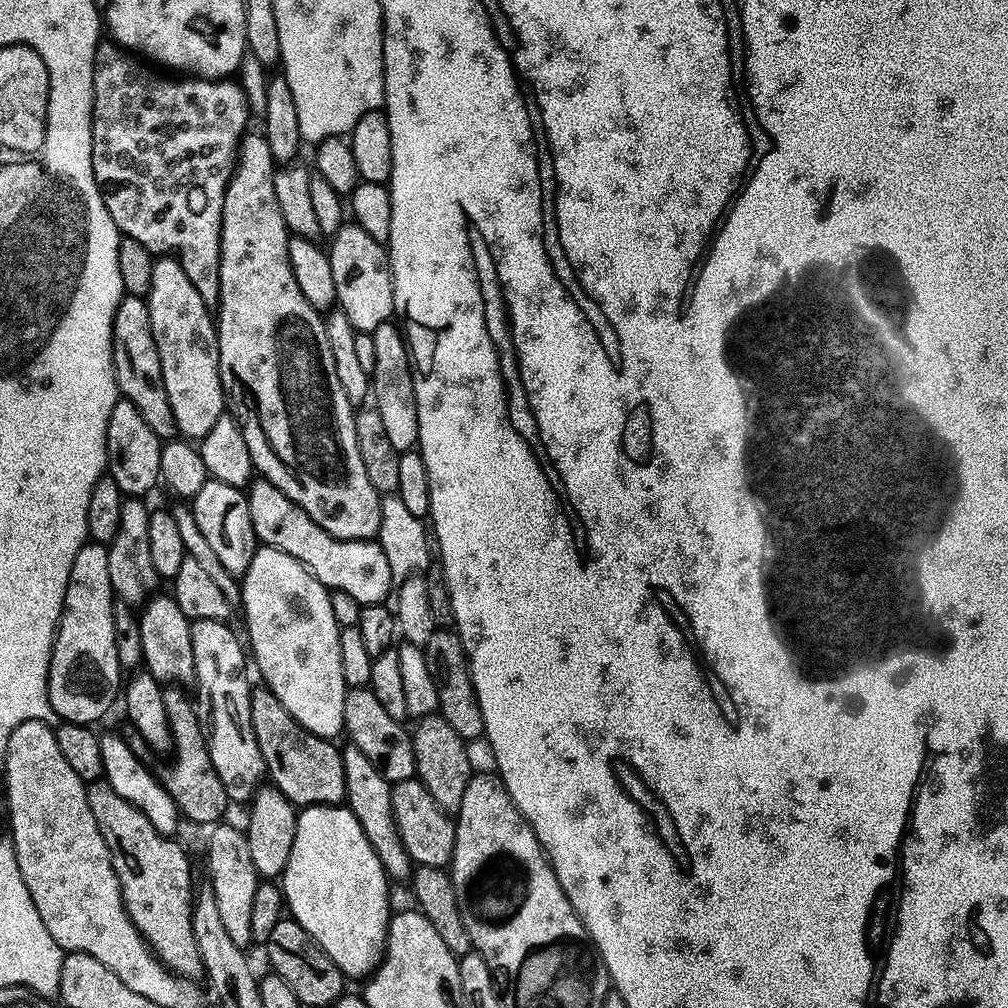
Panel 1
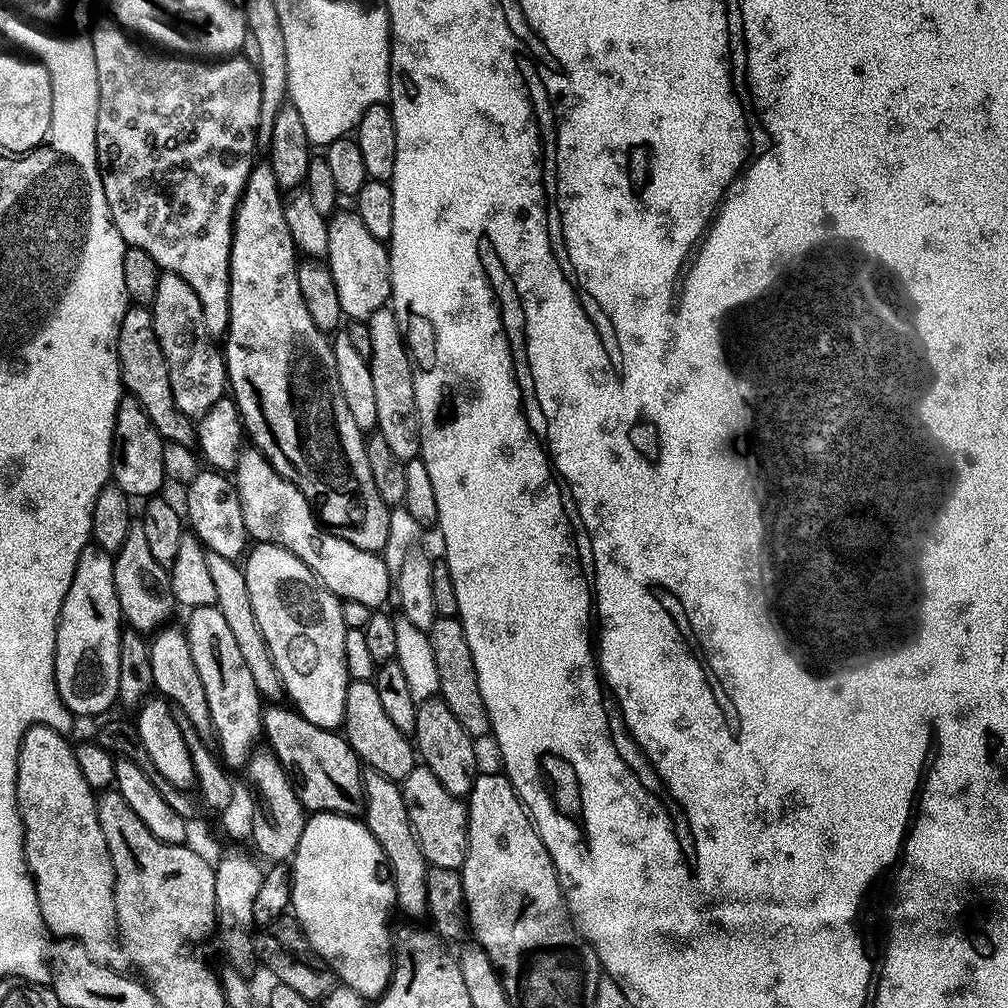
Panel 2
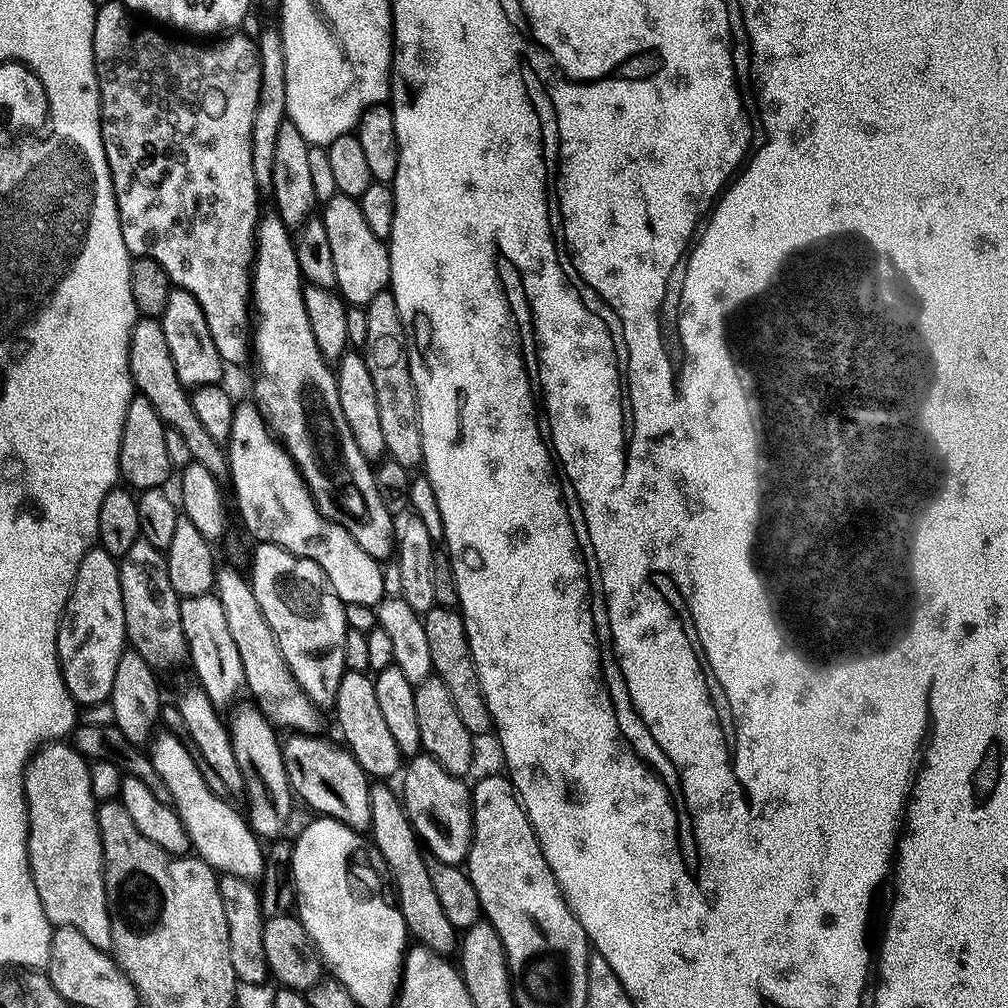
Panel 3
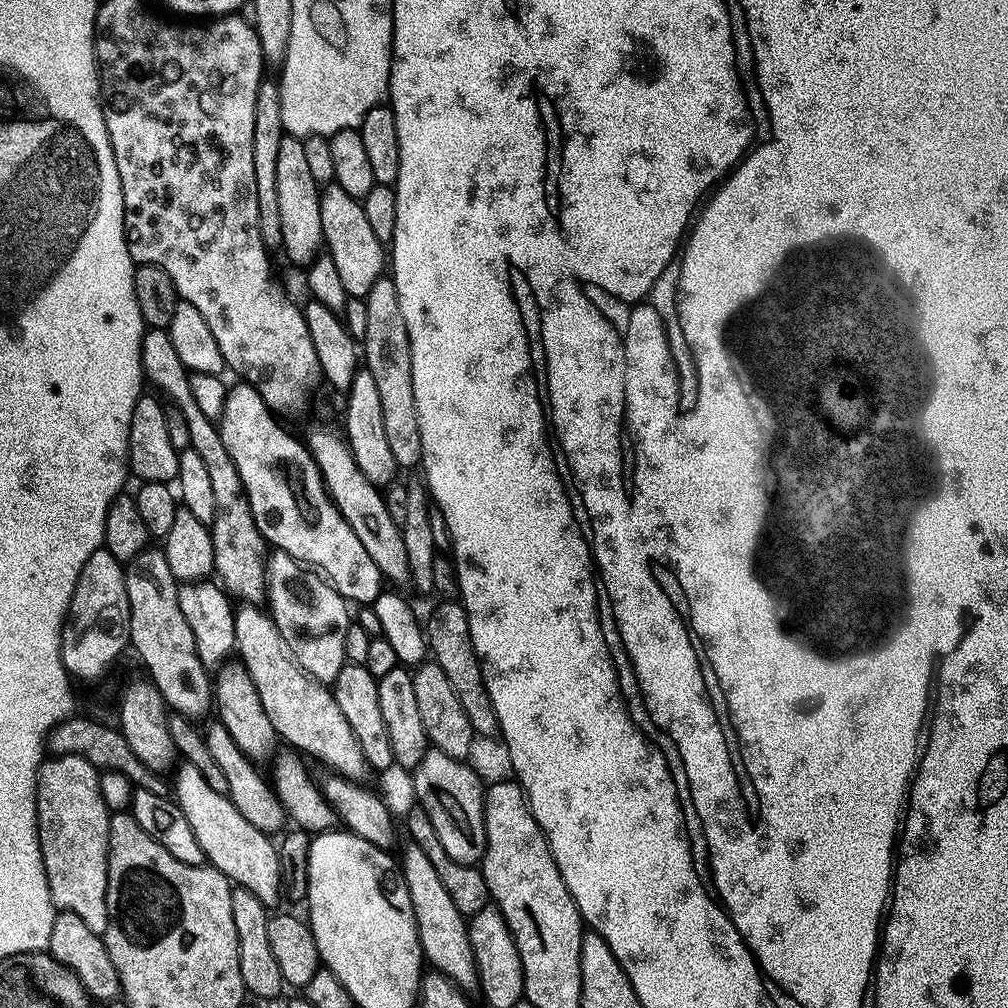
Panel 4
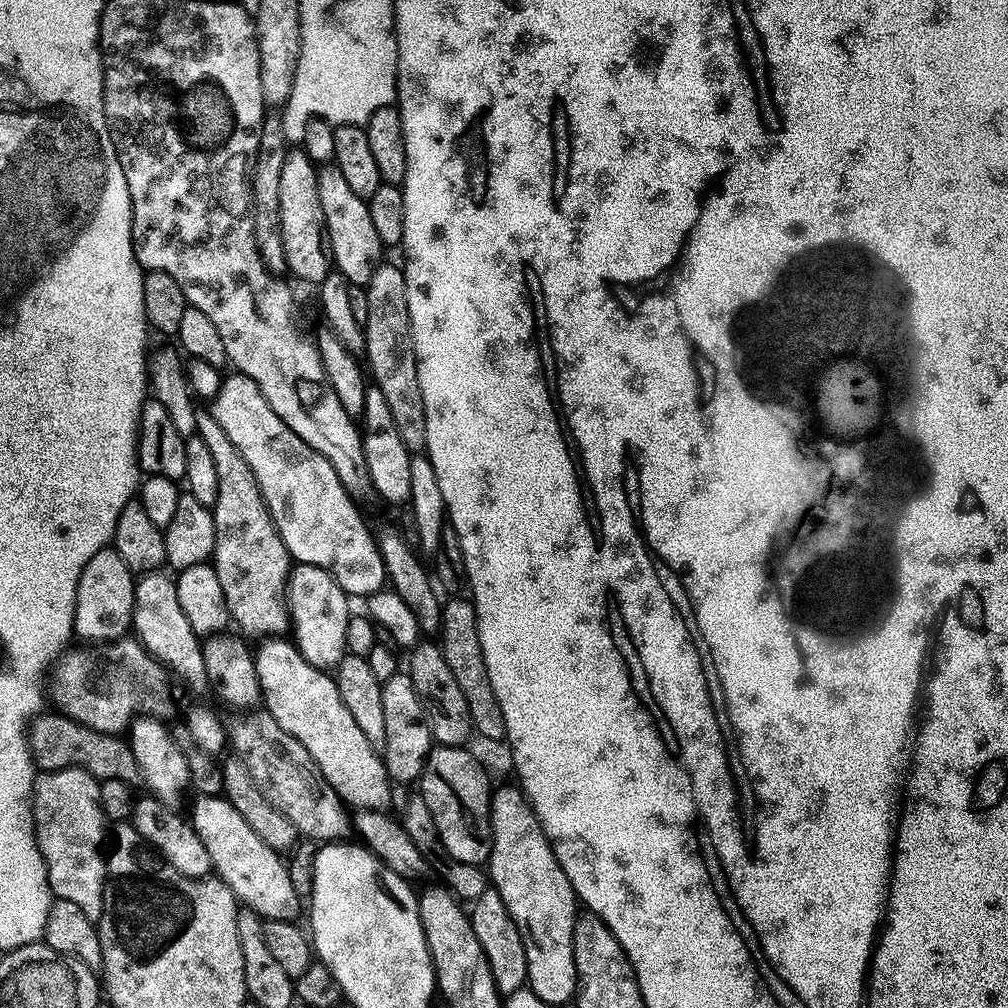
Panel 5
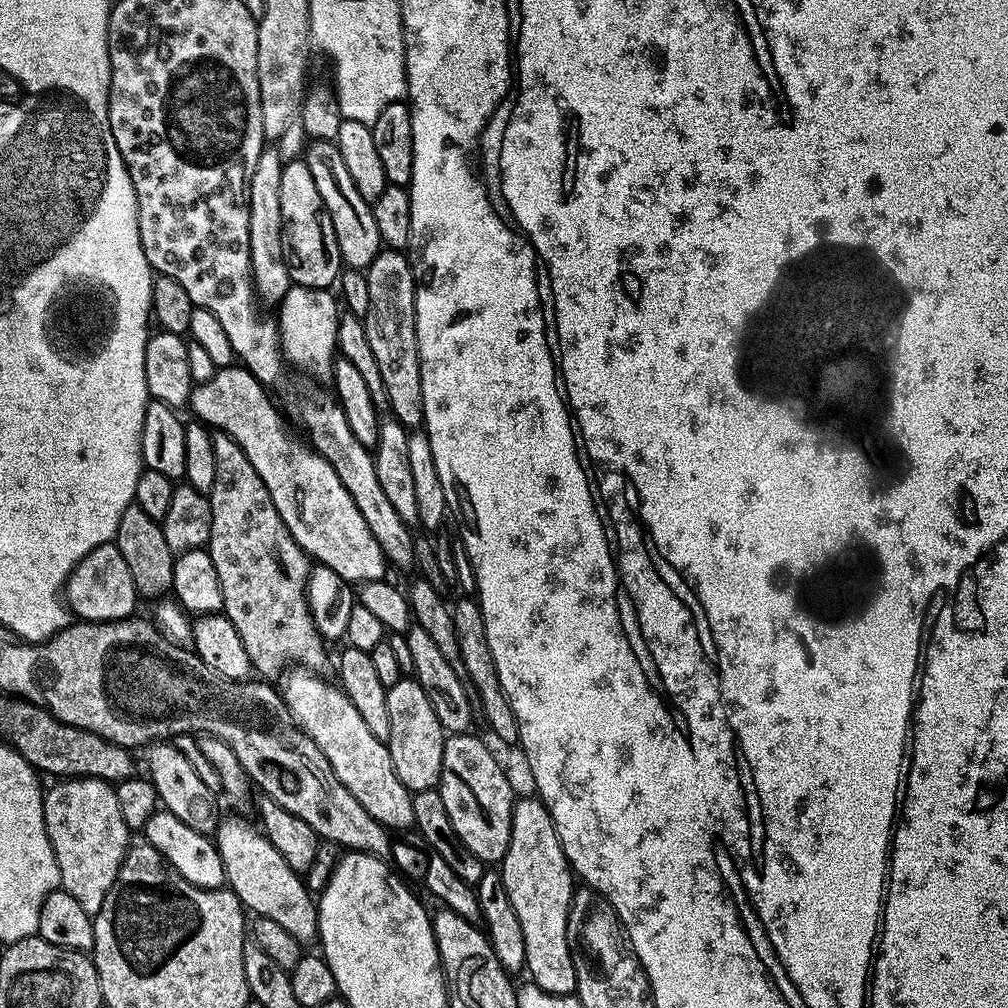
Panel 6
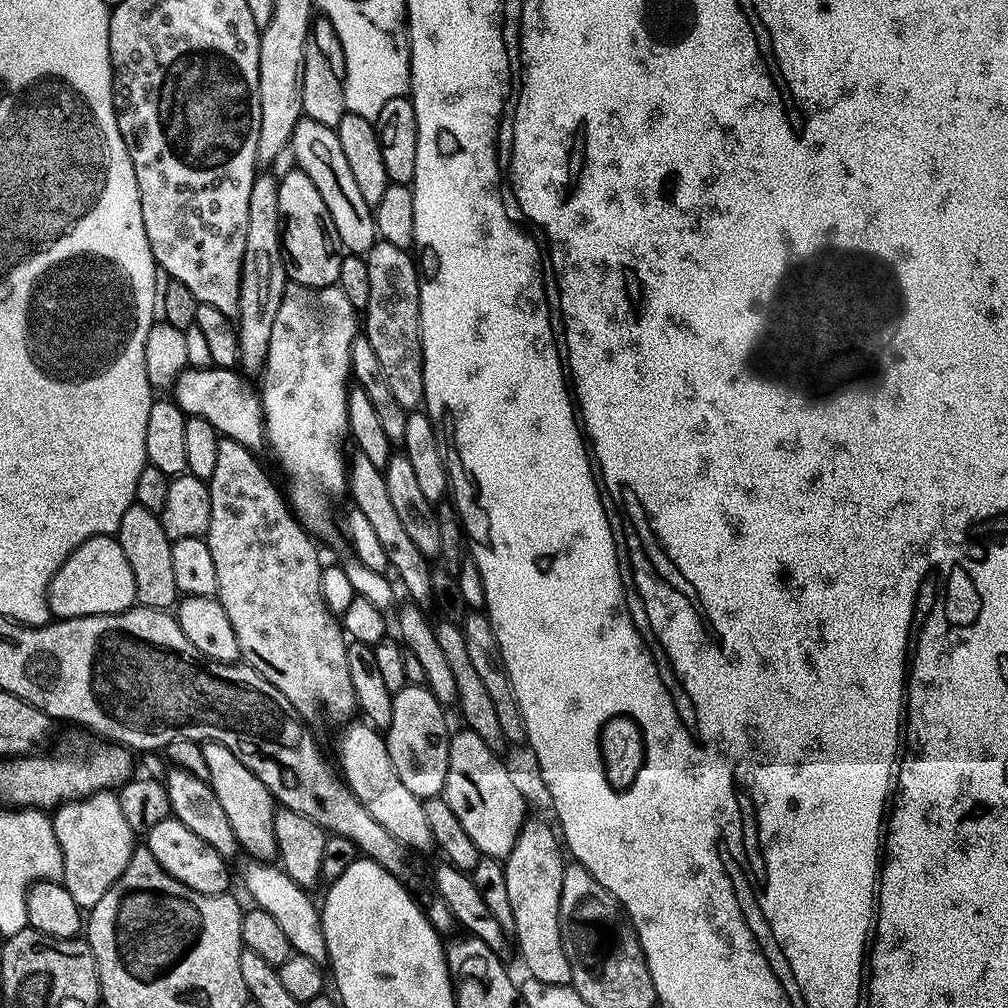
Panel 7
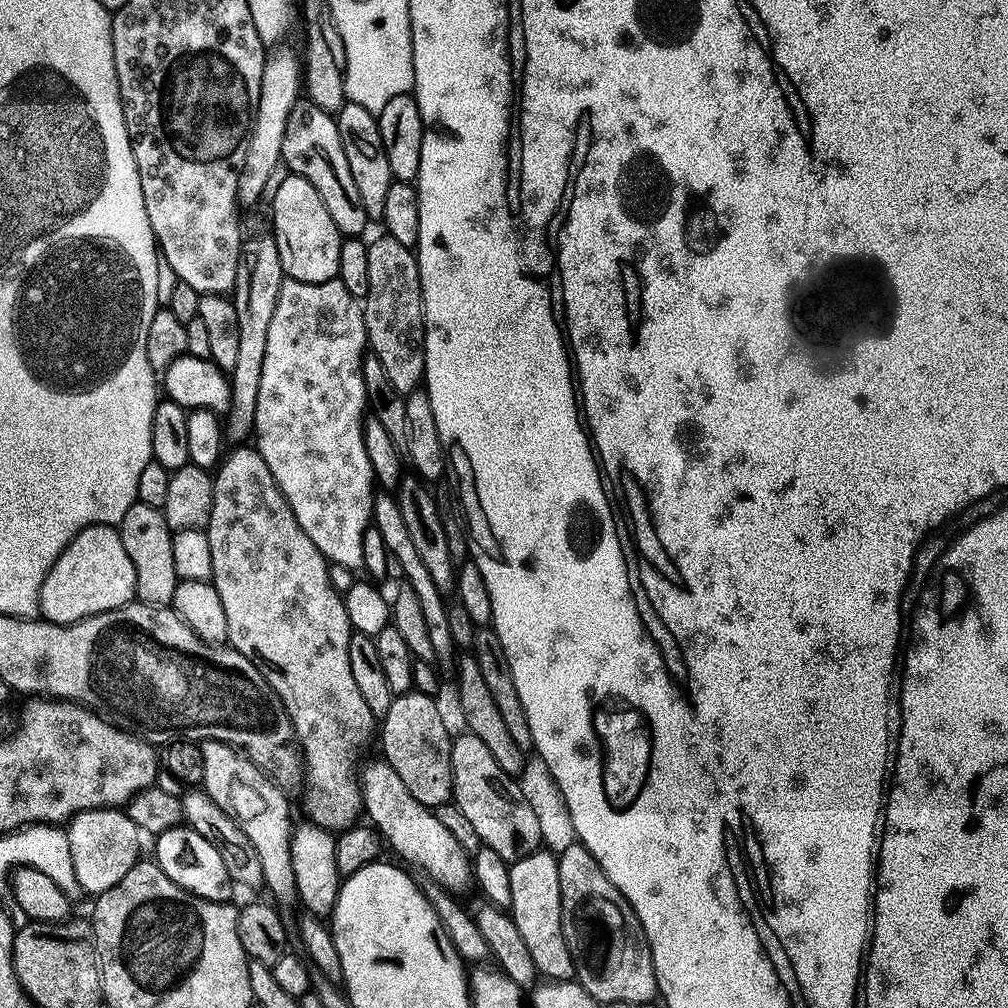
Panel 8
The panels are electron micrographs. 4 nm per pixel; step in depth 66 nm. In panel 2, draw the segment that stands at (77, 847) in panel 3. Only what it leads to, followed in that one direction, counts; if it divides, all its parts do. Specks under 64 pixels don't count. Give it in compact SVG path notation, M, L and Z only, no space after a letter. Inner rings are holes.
M35 724L26 734L20 743L20 753L18 754L18 774L16 775L16 797L20 807L20 817L24 823L24 857L28 863L28 870L32 873L32 881L36 883L36 897L40 913L44 919L44 926L53 937L64 936L65 941L84 944L94 954L96 960L102 961L117 970L123 969L126 962L126 948L122 943L122 935L116 922L116 879L112 869L112 855L106 846L106 838L102 838L102 826L98 826L98 814L96 813L96 796L94 789L82 778L82 770L78 770L78 758L76 749L70 743L69 737L62 732L55 732L52 728L44 724Z

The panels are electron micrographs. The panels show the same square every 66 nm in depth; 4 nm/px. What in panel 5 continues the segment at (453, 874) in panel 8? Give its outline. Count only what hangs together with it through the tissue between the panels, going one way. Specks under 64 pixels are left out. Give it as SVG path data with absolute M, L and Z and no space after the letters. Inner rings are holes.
M268 638L261 644L264 645L260 649L257 647L254 655L263 707L276 719L278 726L286 730L286 734L298 738L298 742L302 742L302 746L310 750L310 758L314 758L326 782L337 792L345 805L356 810L391 809L394 781L388 774L384 757L378 751L377 745L371 744L366 734L362 734L350 710L346 710L346 702L342 702L342 694L338 694L335 679L325 669L315 668L313 664L306 662L306 658L291 639Z

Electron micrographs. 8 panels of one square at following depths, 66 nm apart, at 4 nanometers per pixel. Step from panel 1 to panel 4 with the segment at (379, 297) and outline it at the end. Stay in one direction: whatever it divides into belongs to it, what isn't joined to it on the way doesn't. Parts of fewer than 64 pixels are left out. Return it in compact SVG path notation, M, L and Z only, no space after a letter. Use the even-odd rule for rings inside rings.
M332 182L320 193L320 209L322 210L322 234L324 235L326 255L334 258L334 266L342 278L342 286L346 286L349 296L361 298L367 296L370 286L374 286L374 282L378 282L385 275L386 248L374 235L374 229L370 227L370 221L366 219L363 203L350 198L350 194L346 194L346 190L342 190L335 182Z

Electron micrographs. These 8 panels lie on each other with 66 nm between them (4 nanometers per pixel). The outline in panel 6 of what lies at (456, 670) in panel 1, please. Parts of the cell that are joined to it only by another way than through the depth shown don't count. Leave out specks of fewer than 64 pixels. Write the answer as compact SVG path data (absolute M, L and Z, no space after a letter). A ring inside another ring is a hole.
M460 598L457 604L451 605L454 620L454 634L458 636L458 654L462 654L464 663L463 675L467 683L480 695L480 704L484 707L484 716L488 719L487 727L494 734L498 734L503 741L515 744L519 741L520 731L518 722L514 718L514 710L498 682L498 670L494 666L494 658L490 654L490 646L486 642L486 626L482 618L479 603L472 598Z

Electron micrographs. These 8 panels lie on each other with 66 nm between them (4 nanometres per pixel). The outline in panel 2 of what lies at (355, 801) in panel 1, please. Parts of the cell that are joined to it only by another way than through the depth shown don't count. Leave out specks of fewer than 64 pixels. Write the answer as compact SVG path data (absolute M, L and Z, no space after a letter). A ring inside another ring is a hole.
M371 770L365 771L362 779L364 781L362 820L367 824L370 834L374 834L378 846L382 846L382 854L386 854L388 868L392 871L392 884L396 888L399 911L404 911L408 916L425 915L428 898L426 878L430 865L424 859L420 844L416 841L416 835L410 826L400 784Z

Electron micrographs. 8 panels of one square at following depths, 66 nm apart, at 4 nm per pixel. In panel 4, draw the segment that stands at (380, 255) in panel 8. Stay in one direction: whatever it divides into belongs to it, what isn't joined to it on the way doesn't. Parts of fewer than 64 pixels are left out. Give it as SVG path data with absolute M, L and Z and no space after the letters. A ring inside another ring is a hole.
M381 278L370 286L366 302L366 338L362 342L363 367L374 374L378 394L382 398L382 422L386 422L386 439L401 469L412 468L422 461L422 434L418 430L418 406L414 402L414 366L410 354L410 334L406 330L406 318L402 318L402 306L398 306L396 283Z

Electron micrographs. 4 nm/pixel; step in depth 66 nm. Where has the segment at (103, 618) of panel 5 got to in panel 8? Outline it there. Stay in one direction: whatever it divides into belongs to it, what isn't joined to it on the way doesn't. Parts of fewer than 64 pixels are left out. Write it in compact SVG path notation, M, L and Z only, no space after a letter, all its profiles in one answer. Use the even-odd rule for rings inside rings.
M95 524L69 542L46 574L40 591L40 616L50 624L72 624L135 600L134 562L126 555L119 531L111 524Z

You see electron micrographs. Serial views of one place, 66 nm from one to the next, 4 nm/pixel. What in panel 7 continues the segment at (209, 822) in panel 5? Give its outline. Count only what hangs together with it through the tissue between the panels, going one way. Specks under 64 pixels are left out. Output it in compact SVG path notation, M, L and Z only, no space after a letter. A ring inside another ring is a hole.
M248 862L244 868L244 888L252 895L251 903L255 907L266 910L266 914L271 914L278 926L290 938L290 946L293 952L306 954L306 958L314 958L322 966L328 964L328 951L326 950L326 938L322 930L322 918L320 908L311 900L309 893L305 889L299 888L285 874L284 869L272 862Z

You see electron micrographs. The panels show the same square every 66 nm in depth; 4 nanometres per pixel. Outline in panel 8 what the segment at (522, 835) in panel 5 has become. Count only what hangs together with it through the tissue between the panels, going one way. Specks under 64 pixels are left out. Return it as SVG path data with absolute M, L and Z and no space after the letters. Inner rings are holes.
M537 850L528 856L521 856L510 864L510 898L512 907L510 915L517 926L529 951L530 958L536 967L537 973L549 981L571 981L574 976L570 950L566 946L566 938L562 934L562 894L558 882L558 859L552 852Z

